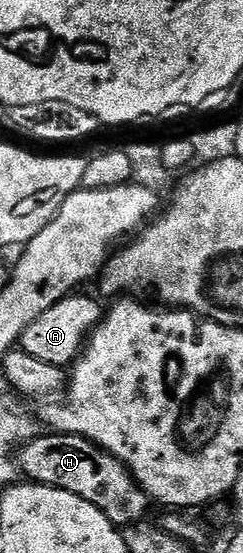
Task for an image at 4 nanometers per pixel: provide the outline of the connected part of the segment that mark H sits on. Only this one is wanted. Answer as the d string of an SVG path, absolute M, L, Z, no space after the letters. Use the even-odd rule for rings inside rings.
M40 433L18 448L17 467L32 484L41 487L59 487L69 495L81 497L100 511L112 527L125 528L138 523L149 506L146 493L131 476L131 470L117 457L101 449L93 441L76 435Z

